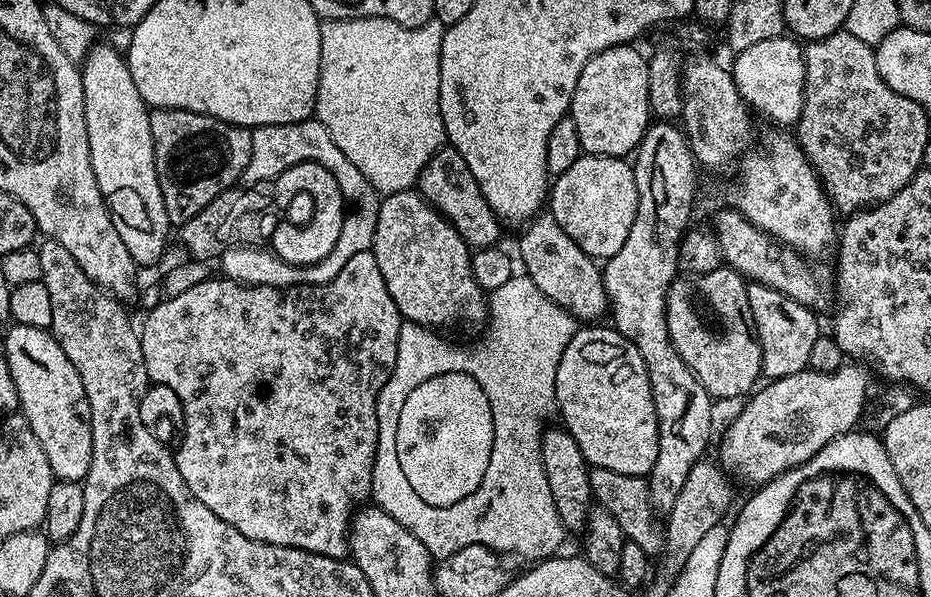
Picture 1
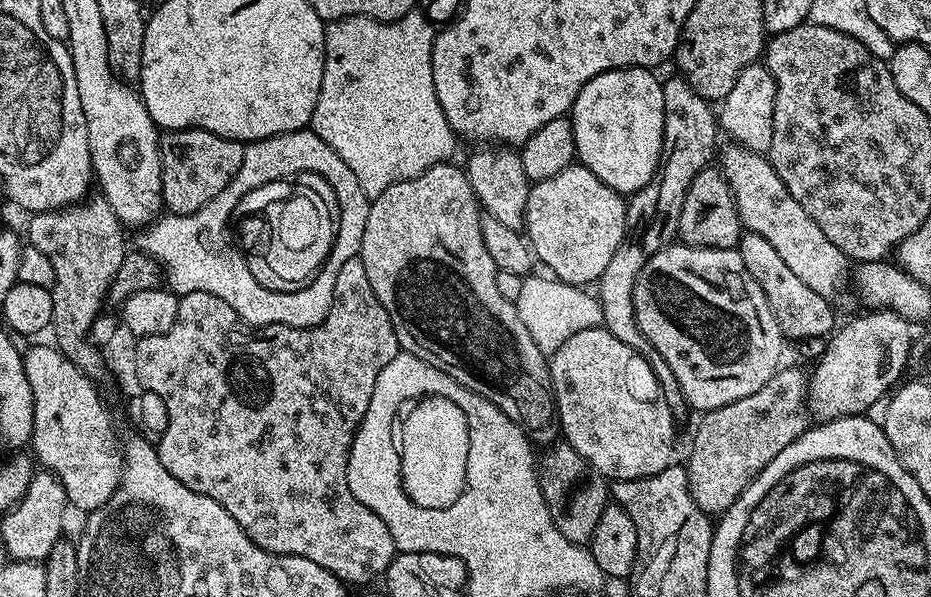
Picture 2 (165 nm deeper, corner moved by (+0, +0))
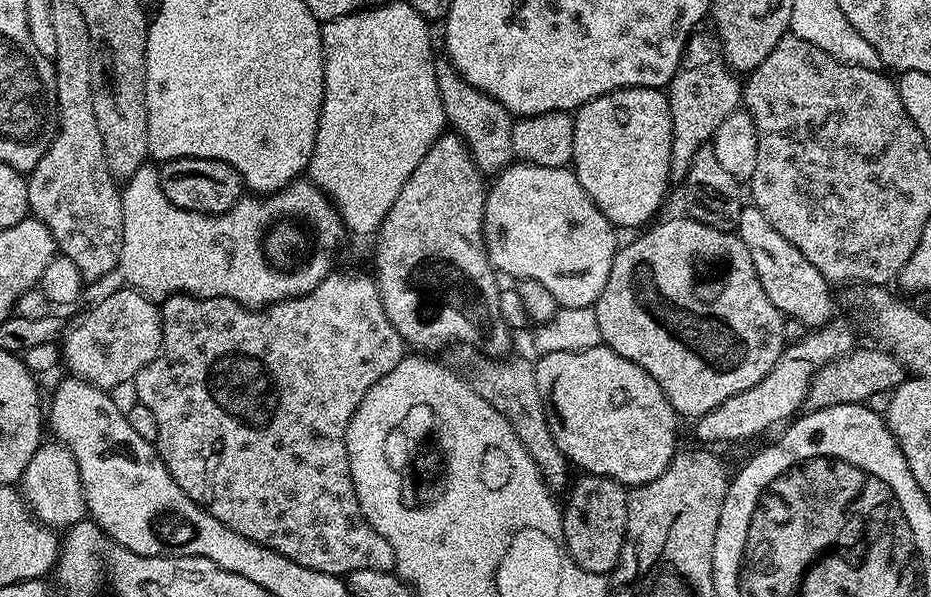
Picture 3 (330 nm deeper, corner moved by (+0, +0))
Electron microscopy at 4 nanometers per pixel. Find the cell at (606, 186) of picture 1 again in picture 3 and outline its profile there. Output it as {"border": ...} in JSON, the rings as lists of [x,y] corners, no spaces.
{"border":[[[513,162],[491,181],[484,198],[484,245],[488,251],[488,261],[492,263],[497,273],[504,275],[505,272],[506,275],[512,276],[511,278],[516,280],[542,282],[542,286],[546,286],[546,290],[550,290],[550,294],[554,294],[557,305],[562,308],[591,308],[595,305],[596,299],[599,298],[606,286],[606,278],[610,278],[610,266],[618,251],[616,235],[618,235],[617,229],[605,218],[602,210],[598,210],[598,206],[586,194],[586,190],[582,190],[575,171],[571,167],[547,168],[546,166]]]}

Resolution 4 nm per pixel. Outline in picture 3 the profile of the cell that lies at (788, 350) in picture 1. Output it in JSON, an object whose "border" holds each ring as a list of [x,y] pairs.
{"border":[[[744,206],[740,209],[738,226],[735,231],[741,242],[750,250],[750,262],[754,262],[754,274],[758,274],[758,282],[762,282],[762,290],[766,290],[766,298],[774,302],[780,315],[789,319],[802,322],[809,330],[821,328],[834,319],[832,312],[833,285],[820,273],[818,266],[798,250],[770,222],[766,222],[766,214],[755,206]]]}

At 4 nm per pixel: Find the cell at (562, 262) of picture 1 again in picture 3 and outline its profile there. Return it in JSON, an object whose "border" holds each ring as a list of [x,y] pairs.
{"border":[[[447,60],[437,61],[435,76],[438,78],[438,92],[442,98],[445,121],[467,144],[476,167],[486,176],[494,176],[505,170],[514,160],[512,114],[496,99],[470,86]]]}

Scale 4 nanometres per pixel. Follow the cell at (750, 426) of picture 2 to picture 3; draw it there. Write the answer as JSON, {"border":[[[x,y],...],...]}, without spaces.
{"border":[[[857,346],[845,356],[839,356],[819,368],[812,376],[812,386],[808,389],[806,401],[807,407],[815,410],[839,404],[864,404],[871,396],[876,396],[879,392],[891,393],[898,385],[904,383],[906,369],[898,362],[898,358],[879,346],[871,347]]]}

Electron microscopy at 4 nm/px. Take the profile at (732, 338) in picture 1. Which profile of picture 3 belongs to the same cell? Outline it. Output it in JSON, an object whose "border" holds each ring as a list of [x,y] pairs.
{"border":[[[687,218],[655,224],[644,230],[649,232],[641,231],[641,236],[625,248],[623,245],[613,258],[610,278],[606,278],[606,286],[594,305],[598,330],[602,330],[602,341],[607,347],[642,366],[662,386],[662,394],[666,394],[676,413],[699,418],[714,410],[714,406],[722,406],[726,398],[758,386],[770,374],[786,347],[785,317],[766,298],[758,274],[754,274],[750,250],[735,232],[714,230],[714,226]]]}

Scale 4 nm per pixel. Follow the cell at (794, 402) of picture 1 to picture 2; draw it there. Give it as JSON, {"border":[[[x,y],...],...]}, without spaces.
{"border":[[[877,309],[871,314],[852,320],[840,333],[837,331],[815,361],[806,406],[817,421],[867,413],[871,404],[883,401],[897,387],[912,348],[913,325],[892,309]]]}

